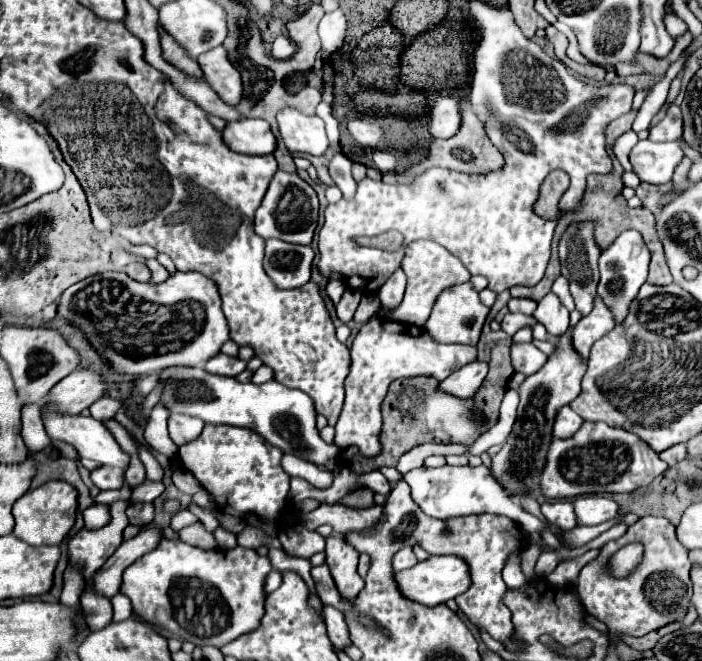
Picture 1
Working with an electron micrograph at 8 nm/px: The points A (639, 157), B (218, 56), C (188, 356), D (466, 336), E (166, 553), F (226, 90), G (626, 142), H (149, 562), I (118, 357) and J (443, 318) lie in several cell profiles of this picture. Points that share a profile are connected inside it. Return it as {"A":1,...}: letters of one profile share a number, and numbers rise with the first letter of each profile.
{"A":1,"B":2,"C":3,"D":4,"E":5,"F":2,"G":6,"H":5,"I":3,"J":4}

